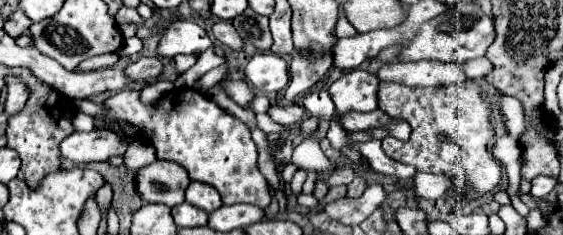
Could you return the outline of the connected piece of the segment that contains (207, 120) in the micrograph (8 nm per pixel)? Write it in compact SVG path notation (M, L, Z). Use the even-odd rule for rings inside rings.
M125 88L109 96L105 102L105 120L95 118L95 128L111 130L111 124L131 124L149 140L159 160L181 164L191 180L205 182L219 190L223 204L247 202L267 208L271 202L269 184L257 168L257 148L251 140L249 128L235 116L219 108L207 94L195 88L175 88L163 98L145 104L141 90Z

